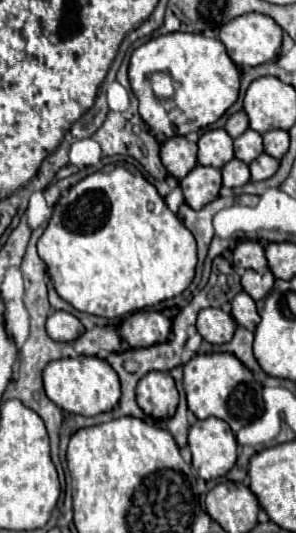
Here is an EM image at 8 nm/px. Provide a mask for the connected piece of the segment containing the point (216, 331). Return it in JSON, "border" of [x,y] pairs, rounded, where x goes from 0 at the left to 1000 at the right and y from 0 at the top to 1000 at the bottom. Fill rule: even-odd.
{"border":[[[703,576],[703,580],[676,583],[662,614],[703,644],[743,647],[743,644],[764,644],[784,636],[791,621],[797,621],[797,602],[784,598],[777,587],[750,583],[743,576]]]}

